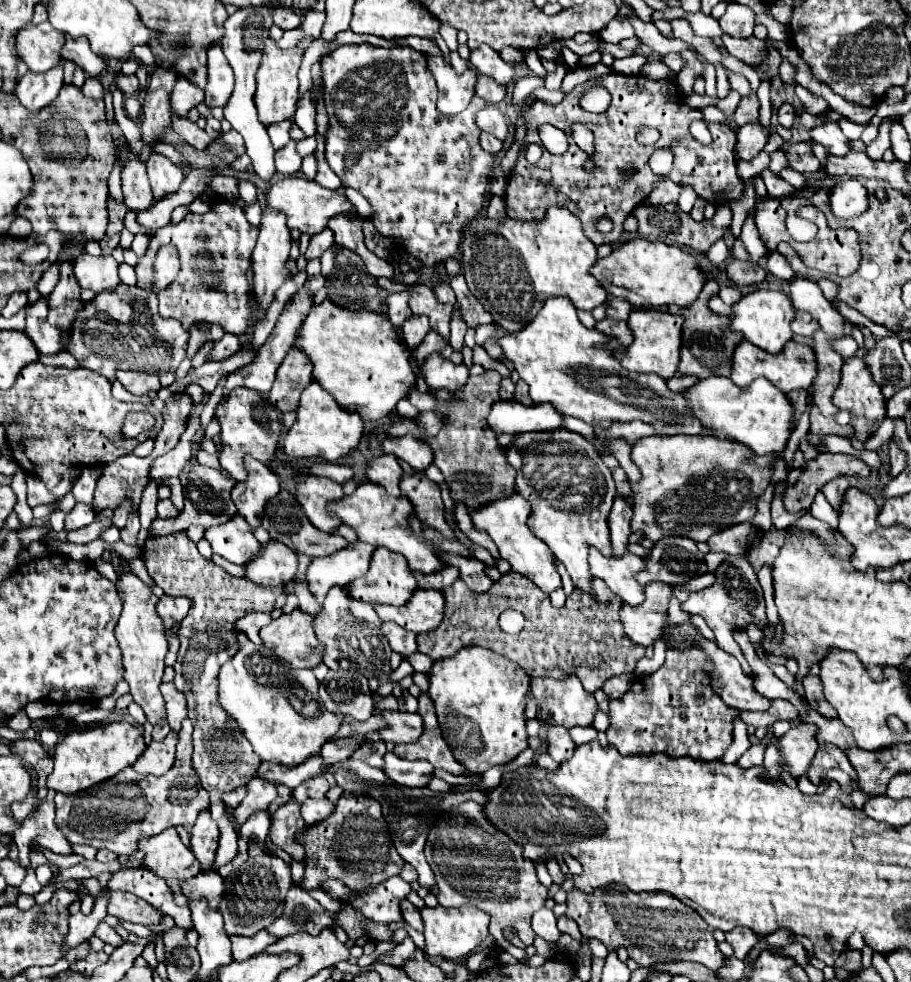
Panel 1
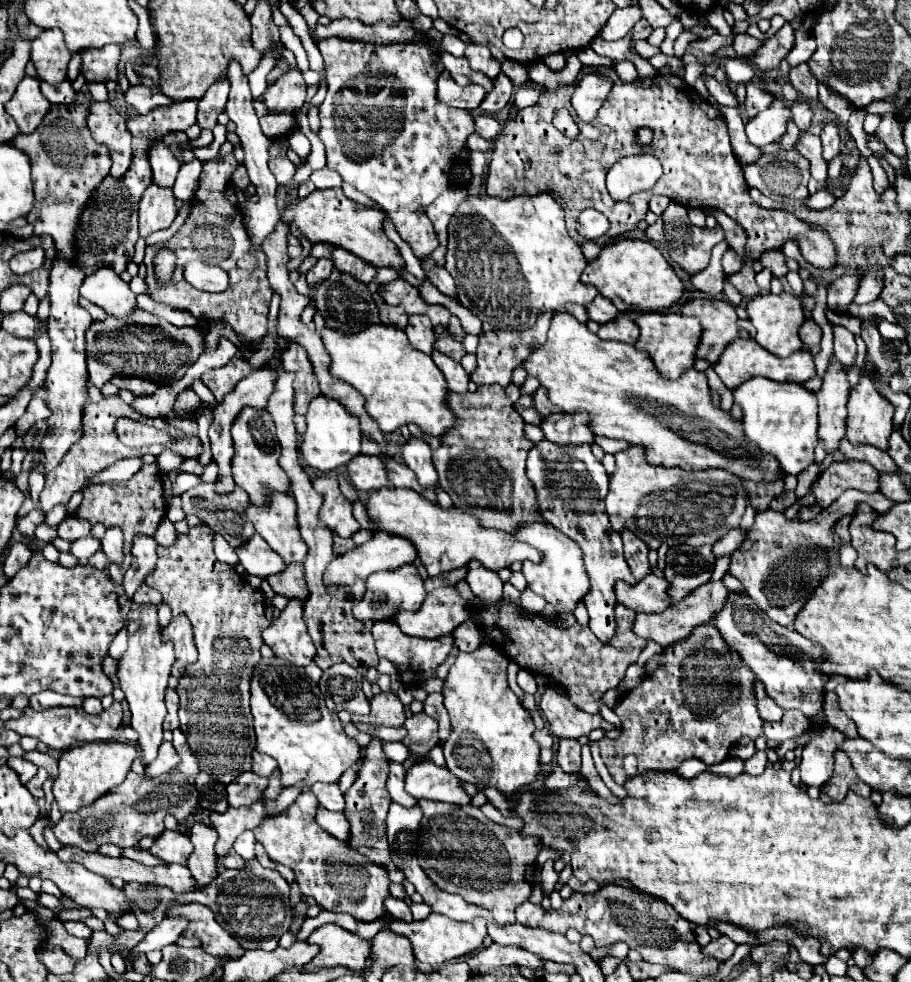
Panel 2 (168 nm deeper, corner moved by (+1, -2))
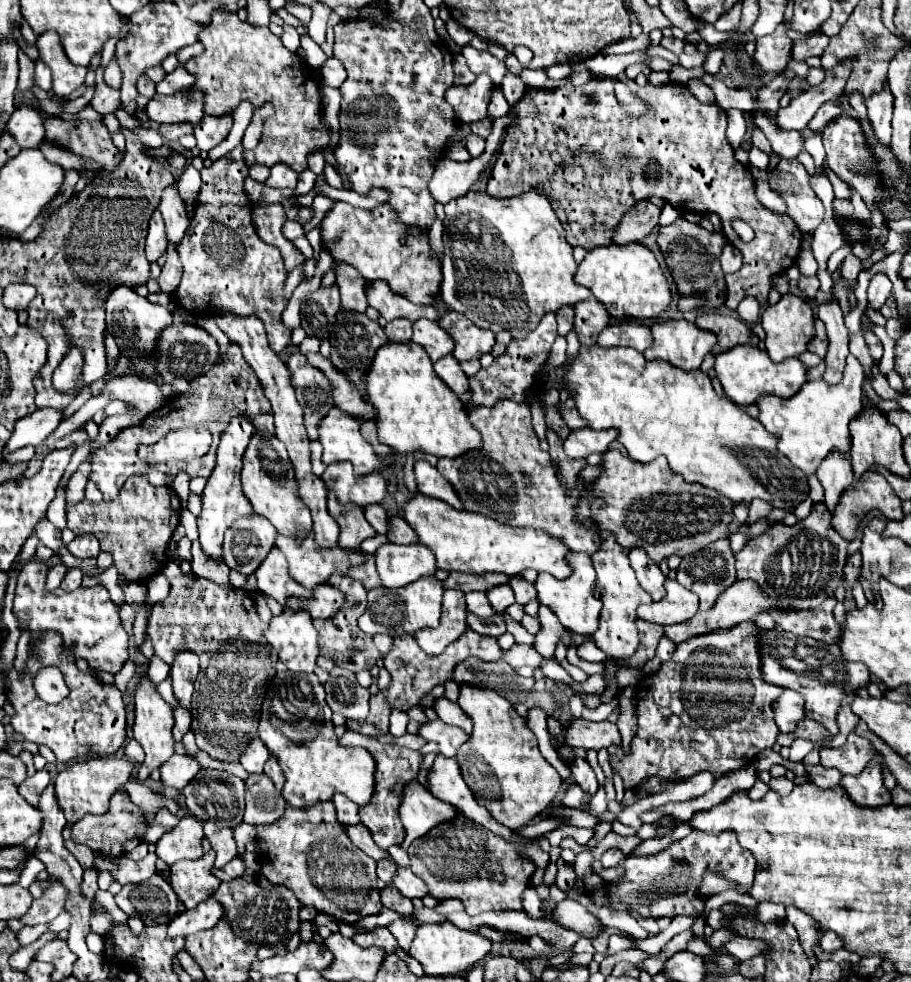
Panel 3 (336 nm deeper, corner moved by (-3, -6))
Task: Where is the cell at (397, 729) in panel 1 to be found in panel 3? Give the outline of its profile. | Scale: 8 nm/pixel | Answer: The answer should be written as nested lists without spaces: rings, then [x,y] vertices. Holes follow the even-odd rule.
[[[434,719],[434,721],[420,725],[418,735],[422,735],[426,741],[438,743],[438,751],[444,757],[454,757],[458,747],[468,739],[468,735],[462,729],[450,727],[446,723],[442,723],[440,719]]]

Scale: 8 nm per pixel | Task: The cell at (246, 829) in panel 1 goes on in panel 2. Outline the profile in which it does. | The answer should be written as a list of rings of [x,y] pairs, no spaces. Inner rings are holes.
[[[244,831],[244,833],[240,835],[240,839],[234,843],[234,851],[236,851],[242,859],[250,861],[250,859],[254,859],[254,845],[256,845],[254,833],[252,833],[252,831]]]

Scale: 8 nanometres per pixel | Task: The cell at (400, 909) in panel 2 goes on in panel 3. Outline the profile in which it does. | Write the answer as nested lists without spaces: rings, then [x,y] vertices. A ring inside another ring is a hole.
[[[394,885],[384,887],[384,889],[380,891],[380,895],[382,895],[382,903],[384,903],[384,907],[388,907],[388,909],[392,909],[392,911],[404,915],[404,917],[412,915],[412,911],[414,911],[412,901],[406,899],[406,897],[402,897],[402,895],[398,895],[398,889],[396,889]]]

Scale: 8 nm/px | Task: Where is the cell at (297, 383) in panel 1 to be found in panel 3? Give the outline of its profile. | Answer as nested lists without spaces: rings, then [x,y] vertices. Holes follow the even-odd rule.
[[[294,351],[290,355],[288,369],[292,371],[292,383],[296,389],[298,403],[304,409],[304,425],[306,425],[308,437],[316,439],[318,421],[334,405],[330,381],[316,367],[312,367],[300,351]]]

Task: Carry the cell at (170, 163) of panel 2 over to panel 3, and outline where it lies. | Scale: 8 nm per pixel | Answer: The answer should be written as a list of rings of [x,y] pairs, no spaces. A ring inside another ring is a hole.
[[[172,183],[166,187],[166,191],[162,193],[162,201],[160,201],[160,213],[164,217],[166,223],[166,233],[168,233],[168,241],[172,243],[180,243],[180,239],[186,233],[186,227],[190,225],[186,219],[186,211],[184,211],[184,201],[178,195],[178,185]]]

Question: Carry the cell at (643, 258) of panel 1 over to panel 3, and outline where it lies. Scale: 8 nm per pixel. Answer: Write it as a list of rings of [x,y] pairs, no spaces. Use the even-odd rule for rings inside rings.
[[[612,243],[608,247],[596,247],[588,251],[584,261],[578,265],[574,281],[588,287],[616,319],[626,319],[626,315],[634,319],[654,319],[664,313],[672,301],[670,283],[664,277],[658,259],[640,243]]]

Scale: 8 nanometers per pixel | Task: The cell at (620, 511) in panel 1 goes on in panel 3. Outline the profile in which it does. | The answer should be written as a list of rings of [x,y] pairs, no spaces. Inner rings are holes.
[[[642,547],[630,549],[630,565],[636,571],[636,577],[638,577],[638,583],[642,585],[642,589],[648,591],[654,601],[662,599],[666,577],[660,571],[660,567],[646,555],[646,551]]]

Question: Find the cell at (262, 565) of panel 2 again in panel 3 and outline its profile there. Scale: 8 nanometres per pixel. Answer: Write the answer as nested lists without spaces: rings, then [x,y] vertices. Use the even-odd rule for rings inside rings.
[[[276,547],[270,549],[268,557],[262,561],[262,565],[256,569],[254,575],[258,579],[258,589],[264,595],[280,601],[280,605],[284,605],[284,601],[292,595],[312,597],[312,591],[306,591],[300,583],[294,583],[294,579],[290,579],[286,559]]]

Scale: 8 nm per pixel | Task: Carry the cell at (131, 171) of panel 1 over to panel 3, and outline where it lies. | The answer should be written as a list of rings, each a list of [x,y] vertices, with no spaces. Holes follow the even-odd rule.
[[[48,117],[46,139],[94,159],[108,173],[124,159],[124,153],[112,143],[112,135],[102,121],[64,121],[62,117]]]

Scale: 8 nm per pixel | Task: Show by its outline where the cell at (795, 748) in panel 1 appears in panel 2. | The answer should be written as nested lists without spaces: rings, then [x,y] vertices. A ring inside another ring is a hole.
[[[826,727],[818,737],[814,737],[804,749],[800,759],[800,775],[804,785],[820,787],[824,785],[834,771],[834,753],[840,749],[840,743],[846,737],[834,729]]]

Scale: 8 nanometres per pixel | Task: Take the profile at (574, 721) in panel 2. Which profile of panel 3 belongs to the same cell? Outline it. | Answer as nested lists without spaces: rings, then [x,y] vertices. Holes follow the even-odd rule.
[[[574,721],[566,725],[564,743],[570,747],[584,747],[584,749],[602,749],[610,747],[612,743],[620,743],[620,731],[610,721],[600,723],[586,723],[586,727],[572,727]]]

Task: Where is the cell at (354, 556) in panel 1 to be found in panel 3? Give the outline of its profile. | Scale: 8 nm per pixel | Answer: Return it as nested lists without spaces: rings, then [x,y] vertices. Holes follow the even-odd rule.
[[[384,543],[376,551],[376,567],[378,567],[378,575],[380,575],[384,587],[406,587],[414,579],[420,579],[424,575],[432,575],[436,571],[434,553],[424,543],[410,543],[410,545]]]

